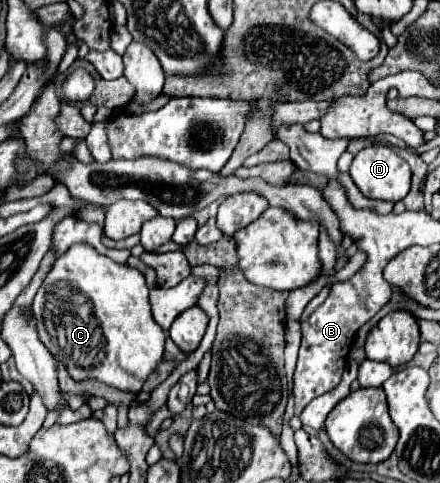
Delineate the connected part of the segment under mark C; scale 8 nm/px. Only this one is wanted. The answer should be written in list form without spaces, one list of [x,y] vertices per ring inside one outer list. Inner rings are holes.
[[[75,243],[55,261],[47,273],[43,285],[33,299],[33,315],[37,319],[37,333],[49,353],[65,365],[69,375],[77,381],[97,379],[109,387],[121,391],[139,393],[143,381],[159,365],[165,353],[165,333],[159,329],[151,315],[149,289],[145,277],[127,263],[115,263],[113,259],[99,255],[87,243]]]

